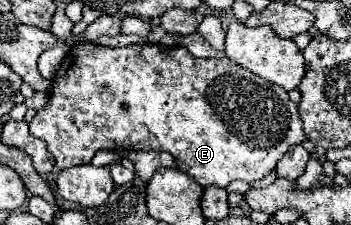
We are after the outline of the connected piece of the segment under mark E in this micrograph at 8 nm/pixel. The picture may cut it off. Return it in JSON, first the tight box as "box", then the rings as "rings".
{"box":[30,43,306,187],"rings":[[[140,43],[128,47],[76,45],[52,79],[52,95],[44,109],[30,121],[30,135],[48,143],[48,151],[56,159],[58,169],[70,169],[90,163],[98,149],[120,151],[168,151],[174,155],[180,171],[192,175],[198,185],[226,187],[234,179],[258,181],[268,175],[278,159],[306,137],[298,117],[298,105],[288,99],[288,93],[244,67],[224,59],[196,59],[182,45],[162,47],[160,43]]]}

